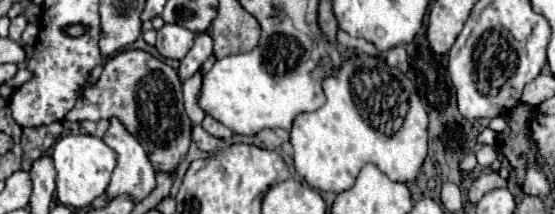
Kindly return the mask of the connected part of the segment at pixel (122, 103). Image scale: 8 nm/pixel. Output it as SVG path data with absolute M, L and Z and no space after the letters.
M126 50L112 56L106 62L98 82L86 82L80 88L76 106L66 114L66 120L98 122L102 118L110 120L112 116L122 120L128 132L140 140L156 170L176 170L178 160L188 152L192 122L184 112L178 72L148 52Z

